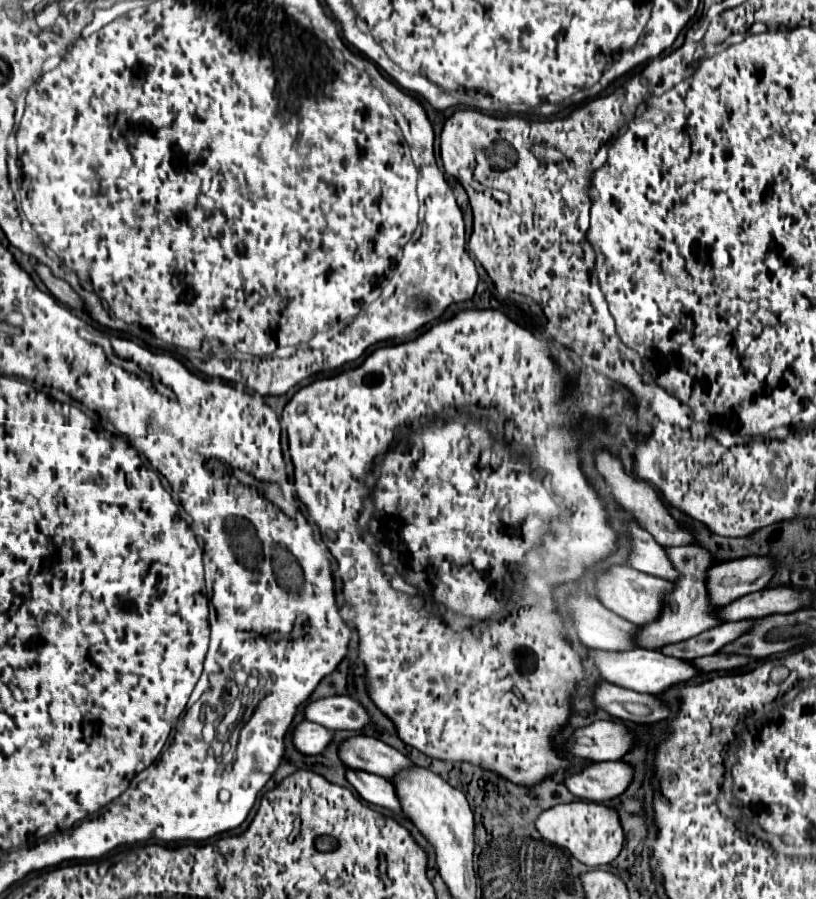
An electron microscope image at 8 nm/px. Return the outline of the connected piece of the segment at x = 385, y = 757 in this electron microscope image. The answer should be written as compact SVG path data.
M357 734L339 744L339 758L345 766L367 770L371 774L393 780L393 776L411 764L407 756L373 736Z

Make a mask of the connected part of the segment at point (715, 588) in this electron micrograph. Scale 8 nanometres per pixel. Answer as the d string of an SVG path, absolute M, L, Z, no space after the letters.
M745 556L717 564L707 574L709 596L715 604L727 606L733 600L765 588L775 574L771 556Z

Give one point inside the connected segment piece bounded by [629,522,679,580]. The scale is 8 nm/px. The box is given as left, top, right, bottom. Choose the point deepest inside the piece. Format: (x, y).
(646, 555)

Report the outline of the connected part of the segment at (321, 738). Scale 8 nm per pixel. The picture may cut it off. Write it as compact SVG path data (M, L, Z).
M303 720L295 726L291 738L293 738L293 746L301 754L321 754L331 742L331 732L323 726Z

